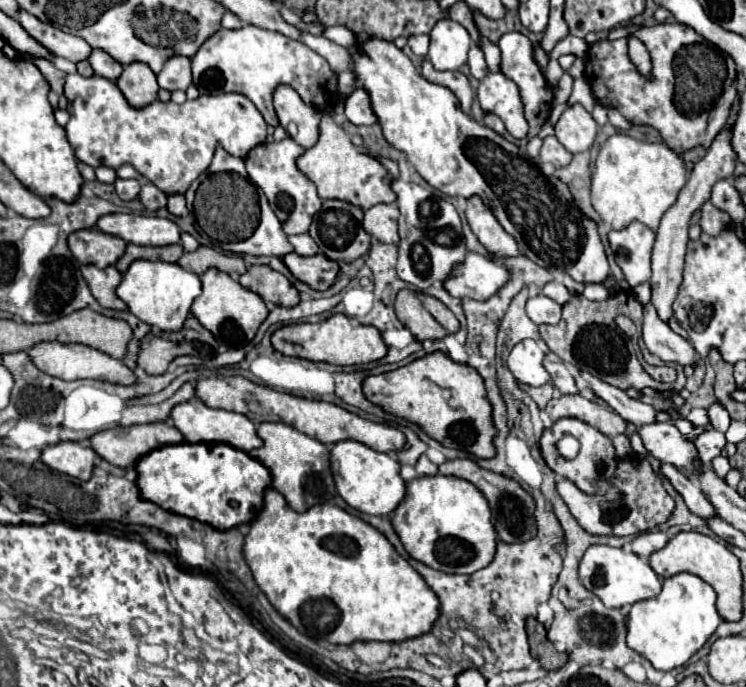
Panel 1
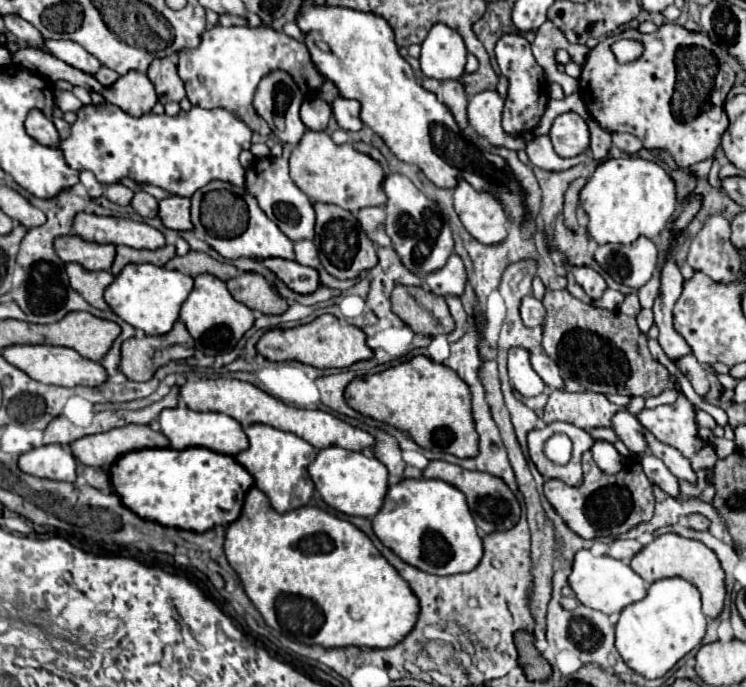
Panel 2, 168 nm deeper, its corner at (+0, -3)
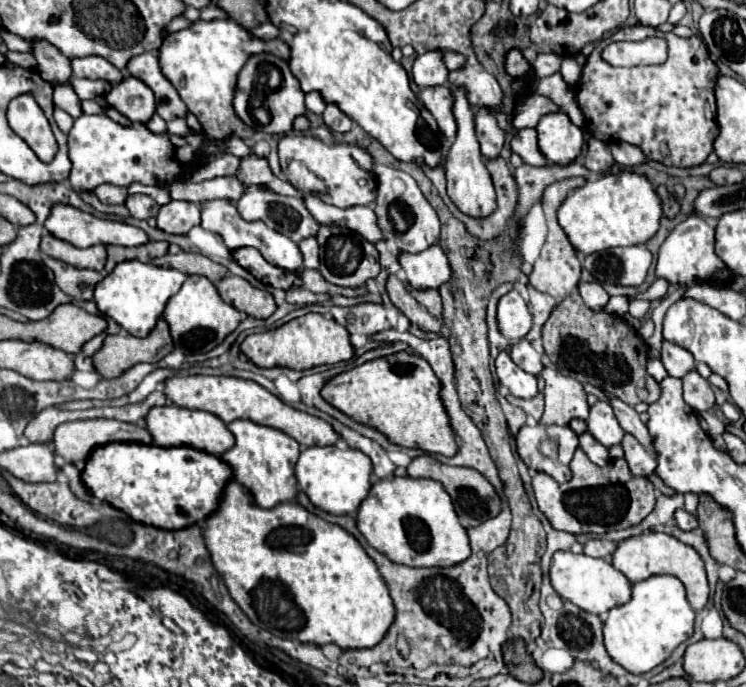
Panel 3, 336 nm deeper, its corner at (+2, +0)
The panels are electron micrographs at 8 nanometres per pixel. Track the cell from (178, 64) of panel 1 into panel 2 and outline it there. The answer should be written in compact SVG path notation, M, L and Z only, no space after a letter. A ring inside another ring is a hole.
M161 58L155 60L149 70L147 70L149 80L153 82L159 102L167 104L171 100L179 102L181 98L185 98L185 86L183 80L177 74L177 64L173 62L173 58Z

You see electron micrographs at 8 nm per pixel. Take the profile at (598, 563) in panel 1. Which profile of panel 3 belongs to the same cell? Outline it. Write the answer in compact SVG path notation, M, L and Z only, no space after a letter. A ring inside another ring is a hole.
M557 551L553 555L549 579L559 597L571 601L573 605L581 607L587 613L595 613L602 621L607 619L609 609L623 605L631 599L631 581L621 571L617 571L609 561L593 559L583 553Z

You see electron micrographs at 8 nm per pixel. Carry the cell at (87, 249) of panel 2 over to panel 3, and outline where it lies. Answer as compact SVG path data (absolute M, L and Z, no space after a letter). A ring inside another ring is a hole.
M43 231L43 235L41 235L41 251L53 259L59 259L59 261L71 265L71 267L93 269L93 271L103 271L103 265L107 259L105 245L93 245L87 249L79 249L67 241L53 237L47 231Z

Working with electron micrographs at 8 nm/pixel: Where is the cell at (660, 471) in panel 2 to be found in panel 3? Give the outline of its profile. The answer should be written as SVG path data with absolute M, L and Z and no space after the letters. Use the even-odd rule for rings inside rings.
M625 433L625 437L621 439L621 447L625 451L625 461L629 463L629 471L633 471L633 475L647 477L655 473L657 467L655 457L631 433Z

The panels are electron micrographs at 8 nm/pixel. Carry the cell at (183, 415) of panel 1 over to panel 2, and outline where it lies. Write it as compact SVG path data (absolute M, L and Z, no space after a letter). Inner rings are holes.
M177 406L177 408L163 410L159 414L159 424L161 424L161 432L171 440L171 448L177 448L177 450L201 446L201 448L209 448L221 454L237 456L249 446L249 438L243 432L243 426L235 418L221 412L195 412L187 406Z

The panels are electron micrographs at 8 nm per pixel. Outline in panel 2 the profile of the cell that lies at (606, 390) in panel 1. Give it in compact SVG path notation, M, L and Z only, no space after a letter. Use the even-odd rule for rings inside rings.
M679 394L677 402L675 404L665 404L665 406L657 406L657 408L643 408L639 414L637 414L639 422L661 442L677 448L685 458L691 460L691 466L693 470L699 470L699 468L707 468L713 472L713 464L717 460L715 456L715 450L711 446L711 442L705 442L699 438L697 434L697 424L695 424L695 408L693 404L683 396Z

